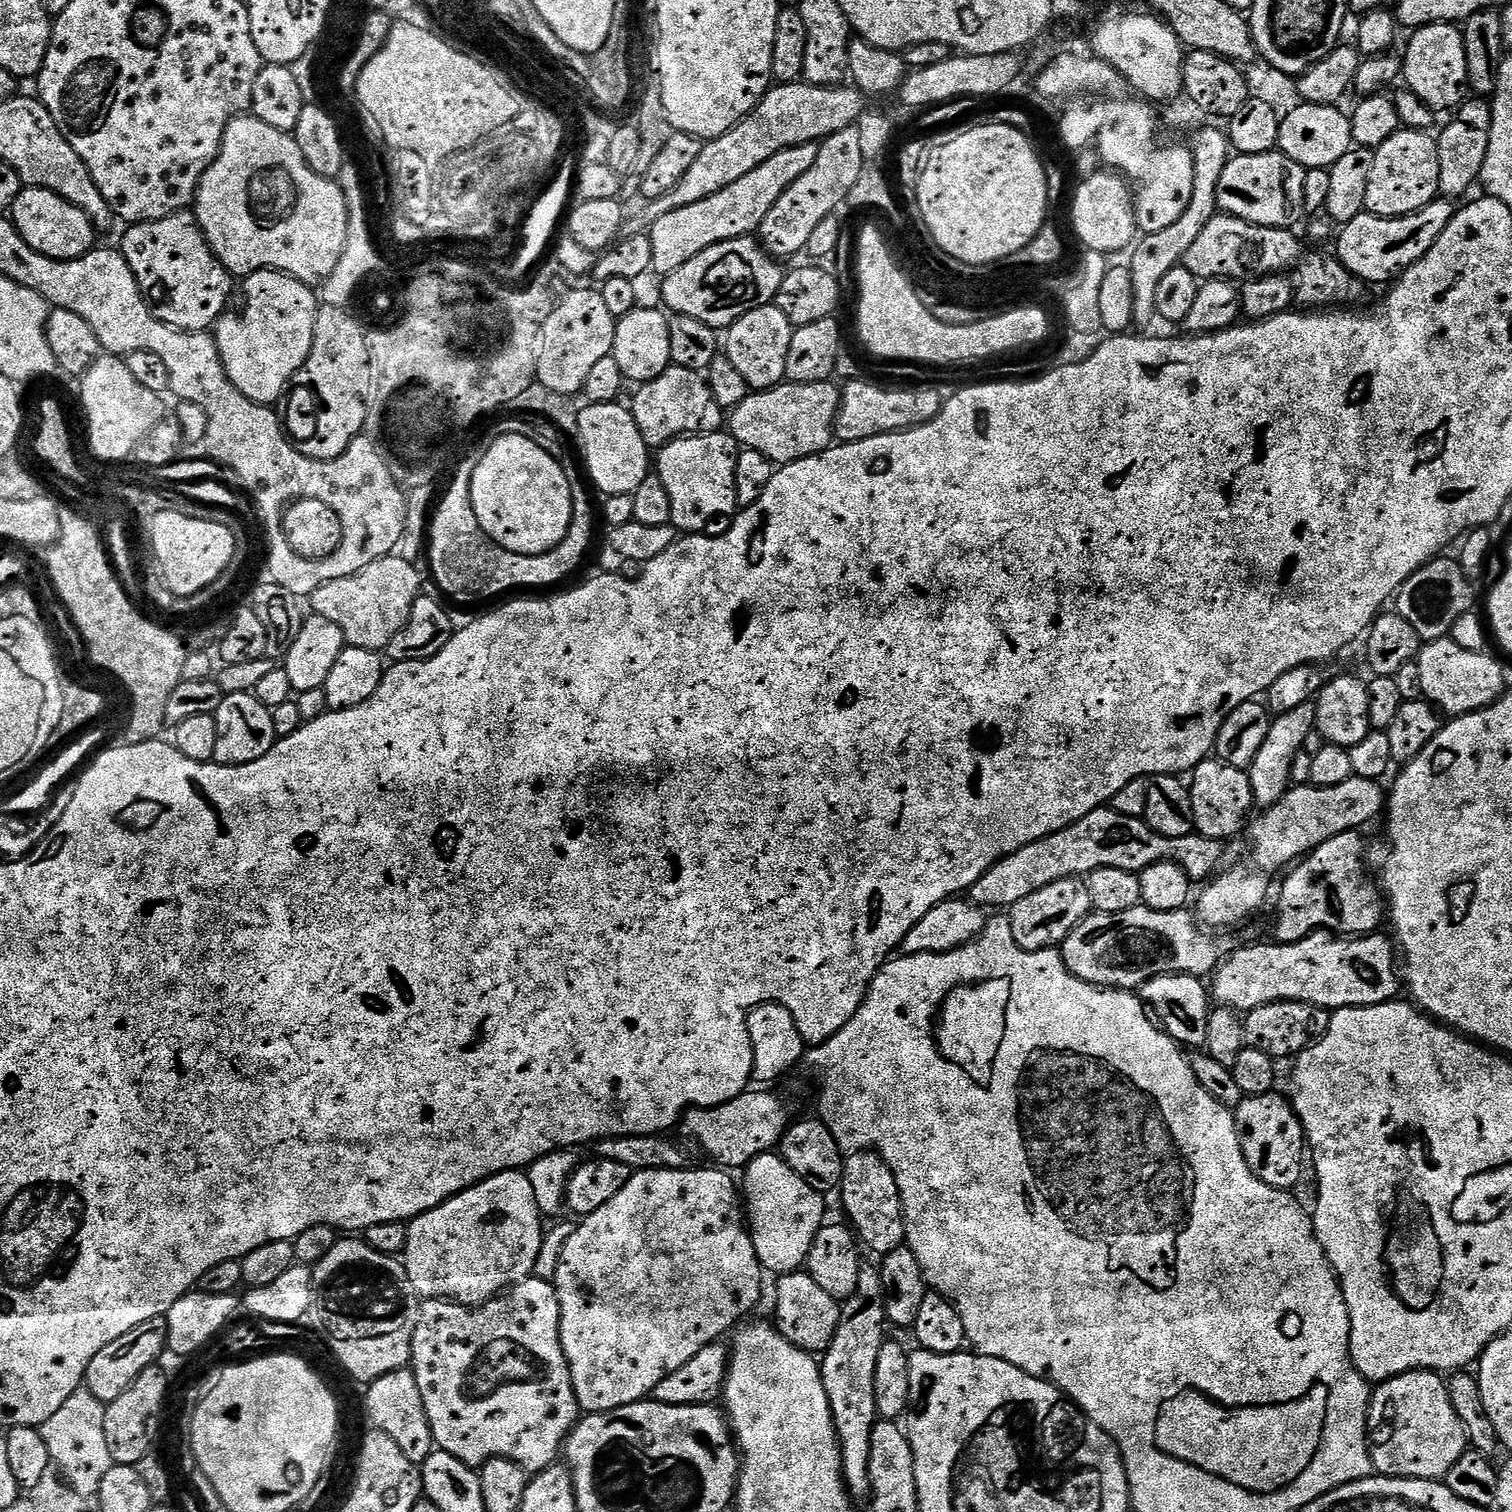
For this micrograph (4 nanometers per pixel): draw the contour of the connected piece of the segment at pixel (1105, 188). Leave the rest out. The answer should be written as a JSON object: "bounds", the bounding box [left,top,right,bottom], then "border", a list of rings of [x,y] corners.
{"bounds":[1072,172,1138,256],"border":[[[1099,172],[1081,181],[1078,186],[1072,202],[1072,226],[1084,248],[1105,256],[1129,249],[1138,234],[1135,201],[1129,183],[1117,173]]]}

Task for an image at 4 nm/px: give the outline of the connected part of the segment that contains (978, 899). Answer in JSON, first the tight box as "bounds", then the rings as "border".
{"bounds":[970,806,1225,910],"border":[[[1110,806],[1095,808],[1086,814],[1086,818],[1075,820],[1063,832],[1050,834],[999,860],[972,884],[970,899],[985,910],[1008,910],[1022,902],[1022,898],[1030,898],[1030,894],[1042,890],[1042,886],[1050,886],[1059,880],[1084,878],[1099,868],[1117,868],[1139,874],[1163,860],[1172,860],[1193,882],[1208,882],[1221,867],[1224,848],[1225,841],[1211,840],[1199,834],[1166,838],[1139,816],[1118,814]]]}

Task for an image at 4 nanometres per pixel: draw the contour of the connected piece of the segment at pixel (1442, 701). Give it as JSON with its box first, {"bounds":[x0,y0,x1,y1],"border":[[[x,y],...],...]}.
{"bounds":[1418,638,1505,718],"border":[[[1451,638],[1442,640],[1429,640],[1420,649],[1418,665],[1420,664],[1420,688],[1423,699],[1435,706],[1441,713],[1455,718],[1464,716],[1468,712],[1481,712],[1491,704],[1496,703],[1505,695],[1504,668],[1488,652],[1467,652],[1462,650]]]}

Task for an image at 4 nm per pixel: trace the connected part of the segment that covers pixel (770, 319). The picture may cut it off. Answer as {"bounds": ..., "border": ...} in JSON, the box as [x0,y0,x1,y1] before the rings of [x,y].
{"bounds":[723,303,793,390],"border":[[[775,303],[762,306],[758,310],[750,310],[732,327],[727,329],[728,341],[723,341],[723,351],[734,362],[738,374],[746,378],[749,389],[763,390],[775,388],[786,380],[786,354],[790,354],[790,338],[793,334],[792,323],[782,310],[778,310]]]}

